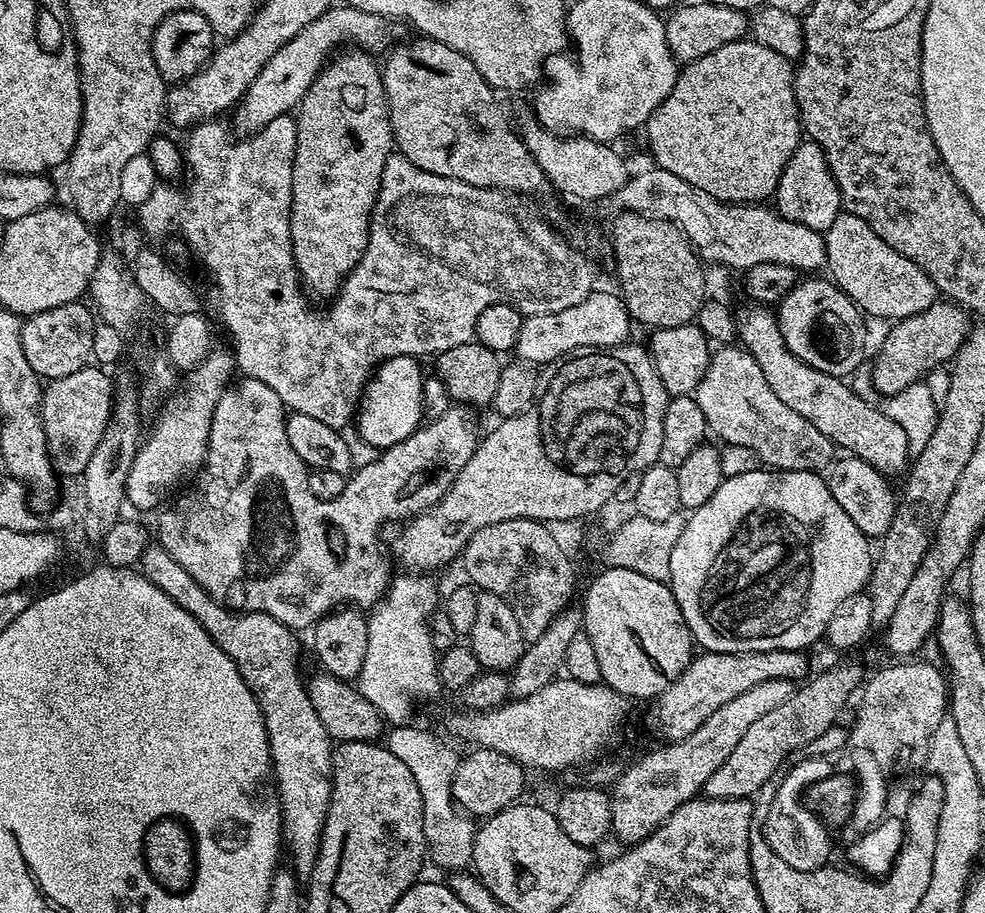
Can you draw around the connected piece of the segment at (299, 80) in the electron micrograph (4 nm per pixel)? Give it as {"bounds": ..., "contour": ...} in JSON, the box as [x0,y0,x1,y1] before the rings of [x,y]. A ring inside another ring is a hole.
{"bounds":[230,6,389,137],"contour":[[[329,6],[326,11],[310,26],[306,26],[286,46],[262,66],[258,78],[250,82],[248,92],[240,99],[234,111],[231,113],[230,124],[241,137],[253,136],[260,132],[265,125],[279,116],[287,116],[299,105],[301,98],[310,90],[314,78],[321,72],[330,57],[337,51],[336,44],[340,46],[355,46],[360,50],[373,50],[380,48],[388,40],[389,21],[378,14],[363,12],[357,8],[347,6]],[[336,48],[336,49],[335,49]],[[236,128],[237,129],[236,129]],[[240,131],[240,132],[239,132]]]}

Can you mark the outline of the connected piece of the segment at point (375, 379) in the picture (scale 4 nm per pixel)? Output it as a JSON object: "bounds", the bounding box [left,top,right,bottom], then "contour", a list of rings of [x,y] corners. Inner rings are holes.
{"bounds":[354,356,425,450],"contour":[[[395,356],[376,365],[360,396],[354,428],[370,446],[379,450],[394,446],[421,427],[424,415],[425,373],[420,373],[421,361],[415,356]]]}

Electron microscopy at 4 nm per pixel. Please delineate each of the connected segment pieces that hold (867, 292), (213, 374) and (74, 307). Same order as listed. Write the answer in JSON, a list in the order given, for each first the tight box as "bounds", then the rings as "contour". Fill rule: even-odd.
[{"bounds":[823,211,937,320],"contour":[[[841,211],[823,233],[826,246],[826,272],[833,284],[855,302],[861,313],[880,320],[905,320],[937,303],[934,282],[910,258],[898,254],[862,218]]]},{"bounds":[125,350,235,510],"contour":[[[210,350],[206,359],[187,373],[182,386],[168,398],[156,426],[141,443],[134,465],[127,478],[125,499],[138,510],[156,507],[166,496],[165,492],[188,480],[202,469],[208,454],[209,426],[214,407],[235,375],[235,355],[231,351]]]},{"bounds":[22,302,98,381],"contour":[[[77,302],[54,306],[54,310],[42,310],[23,321],[22,351],[25,352],[31,368],[40,375],[41,381],[66,378],[66,374],[74,374],[74,370],[89,367],[98,320],[93,309],[85,304]]]}]

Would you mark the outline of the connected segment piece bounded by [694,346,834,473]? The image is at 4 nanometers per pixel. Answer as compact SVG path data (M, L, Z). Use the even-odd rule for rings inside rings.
M720 346L712 352L712 361L708 364L706 374L694 393L698 406L702 406L702 414L706 414L709 433L717 441L746 446L760 459L761 465L781 472L815 472L827 469L834 459L834 445L818 426L810 426L802 414L794 414L790 406L786 406L774 395L774 390L766 383L766 374L758 367L758 362L740 346Z

